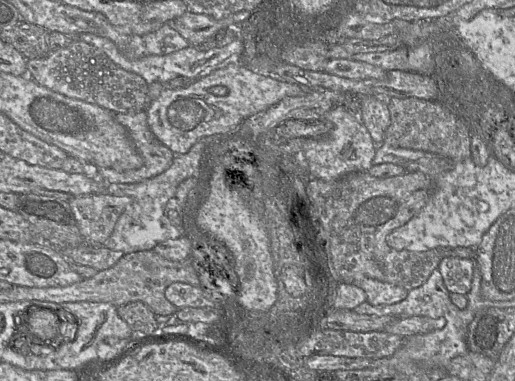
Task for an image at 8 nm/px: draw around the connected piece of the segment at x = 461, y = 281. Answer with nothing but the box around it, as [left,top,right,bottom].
[437,257,475,295]

